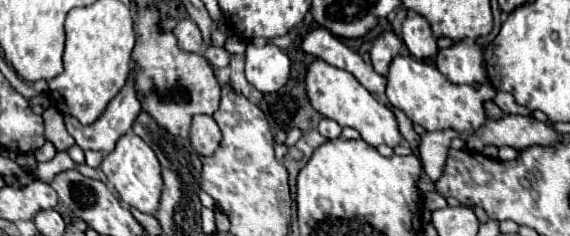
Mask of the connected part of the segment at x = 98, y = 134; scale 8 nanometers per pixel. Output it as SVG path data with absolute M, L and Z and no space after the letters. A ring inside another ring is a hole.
M137 66L131 70L125 86L121 92L109 102L101 118L89 126L81 126L77 118L65 116L65 128L75 138L77 146L83 150L99 150L99 152L111 152L115 148L115 142L127 134L141 110L141 104L137 102L137 90L133 86L133 74L137 72Z

